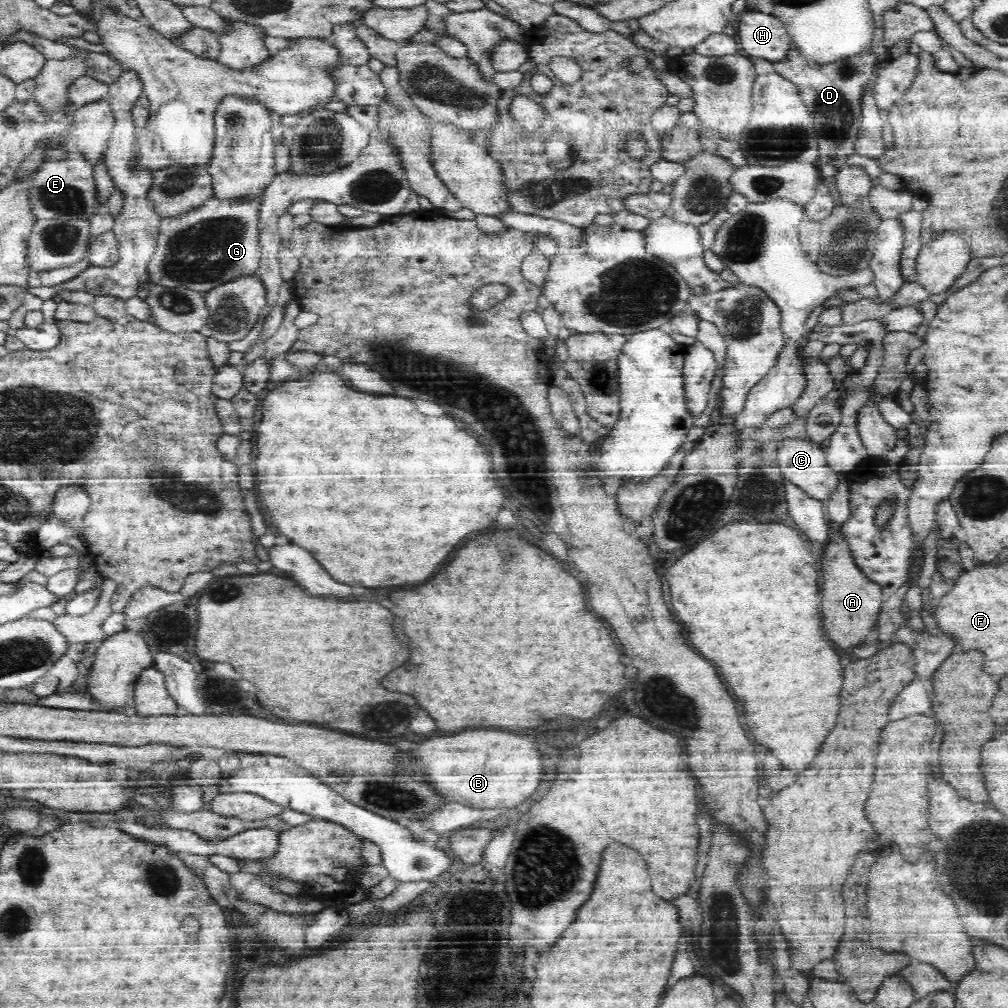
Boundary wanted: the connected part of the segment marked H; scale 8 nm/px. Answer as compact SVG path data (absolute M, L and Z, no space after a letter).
M746 9L738 22L738 38L748 56L766 60L782 60L791 46L791 39L781 18Z

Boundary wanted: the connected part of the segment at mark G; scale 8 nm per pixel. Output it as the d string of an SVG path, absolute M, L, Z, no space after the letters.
M210 198L202 206L176 217L160 219L152 260L146 266L149 282L168 288L183 286L206 292L240 274L255 272L261 260L259 202L221 202Z

